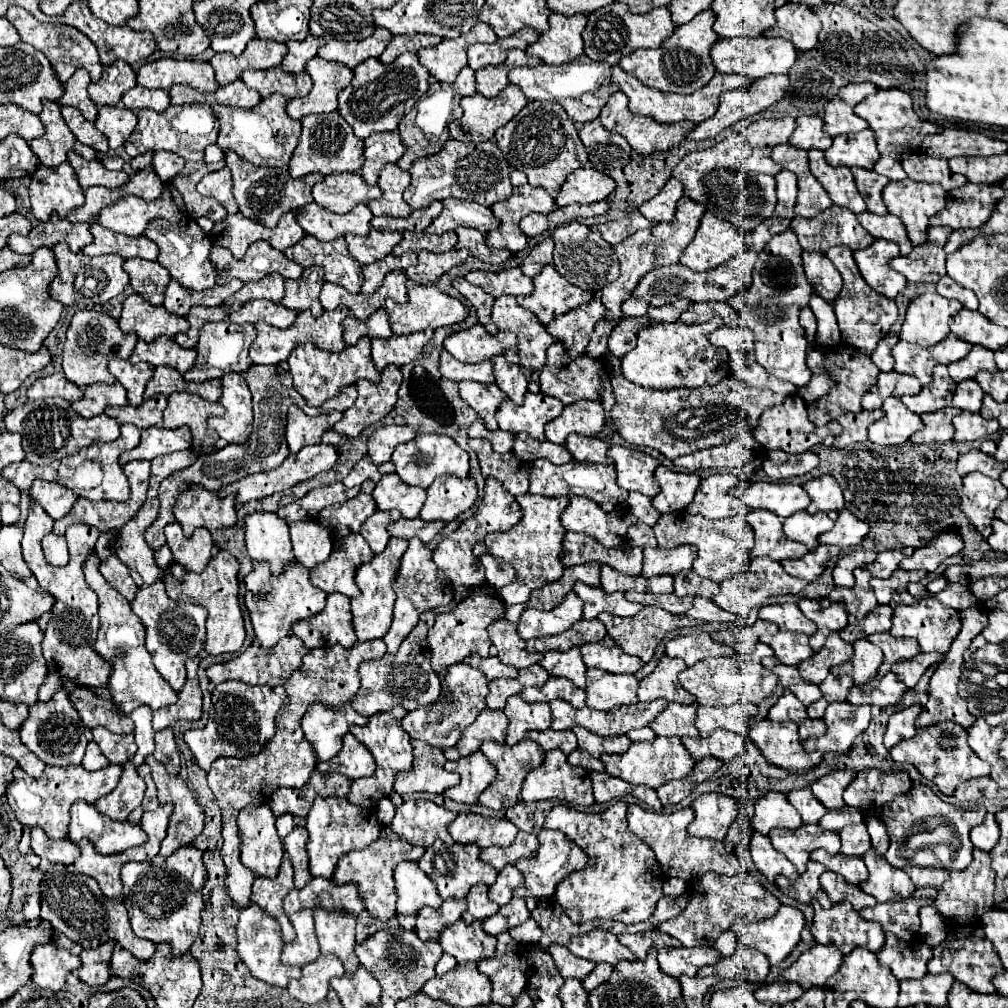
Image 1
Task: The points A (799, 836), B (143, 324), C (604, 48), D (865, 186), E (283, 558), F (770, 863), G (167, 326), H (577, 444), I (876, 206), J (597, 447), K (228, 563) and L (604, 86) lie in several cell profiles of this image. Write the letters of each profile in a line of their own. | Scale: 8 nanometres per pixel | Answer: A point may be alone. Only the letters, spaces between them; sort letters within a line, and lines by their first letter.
A
B G
C
D I
E
F
H J
K
L

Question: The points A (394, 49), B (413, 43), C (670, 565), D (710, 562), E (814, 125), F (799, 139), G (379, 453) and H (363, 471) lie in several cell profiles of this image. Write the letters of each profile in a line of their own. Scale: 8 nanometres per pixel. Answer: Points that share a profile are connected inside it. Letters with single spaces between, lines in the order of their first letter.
A B
C
D
E F
G
H

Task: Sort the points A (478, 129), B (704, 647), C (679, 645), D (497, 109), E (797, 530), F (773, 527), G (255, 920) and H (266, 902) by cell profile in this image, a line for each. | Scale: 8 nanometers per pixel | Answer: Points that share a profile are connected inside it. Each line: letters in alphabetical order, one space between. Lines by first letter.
A D
B C
E
F
G
H

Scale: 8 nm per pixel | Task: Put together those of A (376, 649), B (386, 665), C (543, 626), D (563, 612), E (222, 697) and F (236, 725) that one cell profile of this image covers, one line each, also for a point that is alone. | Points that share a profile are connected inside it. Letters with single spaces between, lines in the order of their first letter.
A
B
C D
E F

